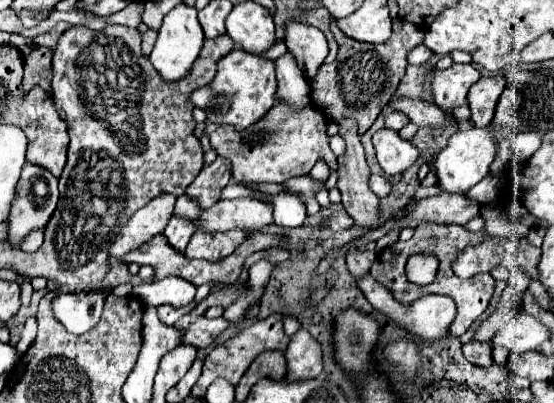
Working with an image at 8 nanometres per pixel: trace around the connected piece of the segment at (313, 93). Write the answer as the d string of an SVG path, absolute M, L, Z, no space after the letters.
M332 17L332 35L340 45L338 57L330 65L320 65L318 73L312 79L308 79L310 99L316 101L316 105L318 99L352 99L352 103L344 103L342 113L354 117L358 121L358 133L364 135L376 121L382 107L392 99L408 65L406 55L424 41L424 31L412 23L394 19L394 31L390 41L382 45L366 45L362 41L350 41L350 37L338 31L336 25L338 23Z

